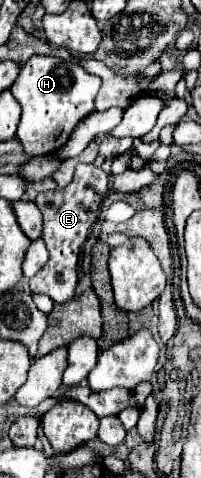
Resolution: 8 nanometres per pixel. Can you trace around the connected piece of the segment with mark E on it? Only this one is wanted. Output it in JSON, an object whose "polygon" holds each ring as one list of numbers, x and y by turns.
{"polygon":[[121,154,115,158,111,174,107,174,103,168,95,164,77,164,75,174,71,184,67,184,61,192,47,192,47,194,37,194,35,204,39,206,43,214,43,240,49,250,49,262,45,268,35,274,29,280,29,286,33,292,47,294,53,302,67,302,75,294,75,284,77,284,77,260,79,260,79,250,83,242,87,240,93,222,99,216,99,204,109,192,109,178,115,174,121,174,123,170,129,168,129,156]]}

